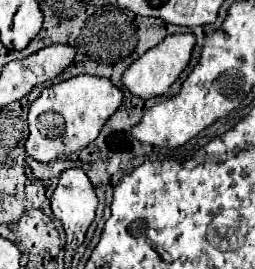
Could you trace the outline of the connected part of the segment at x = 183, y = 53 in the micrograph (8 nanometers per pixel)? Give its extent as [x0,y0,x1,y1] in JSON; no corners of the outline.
[122,34,196,98]

